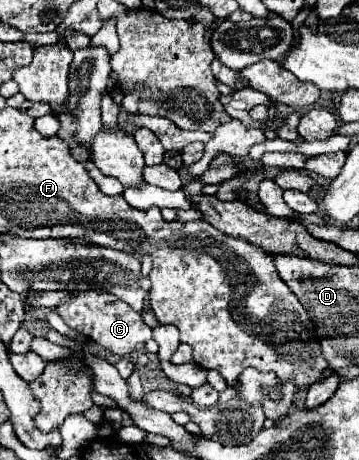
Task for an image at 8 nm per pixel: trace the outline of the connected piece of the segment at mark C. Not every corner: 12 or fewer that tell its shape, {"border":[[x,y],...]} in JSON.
{"border":[[78,292],[58,306],[70,328],[118,356],[152,338],[126,302]]}

